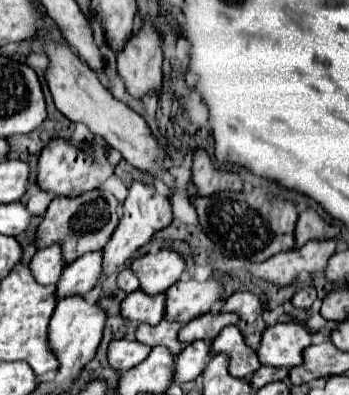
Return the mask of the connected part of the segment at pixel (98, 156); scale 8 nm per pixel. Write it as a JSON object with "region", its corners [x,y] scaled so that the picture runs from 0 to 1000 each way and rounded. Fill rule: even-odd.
{"region":[[[152,354],[140,359],[112,395],[106,410],[106,471],[152,496],[198,496],[215,501],[249,481],[278,476],[324,441],[324,420],[301,400],[301,370],[284,354],[232,359],[221,370],[198,365],[198,354]]]}

